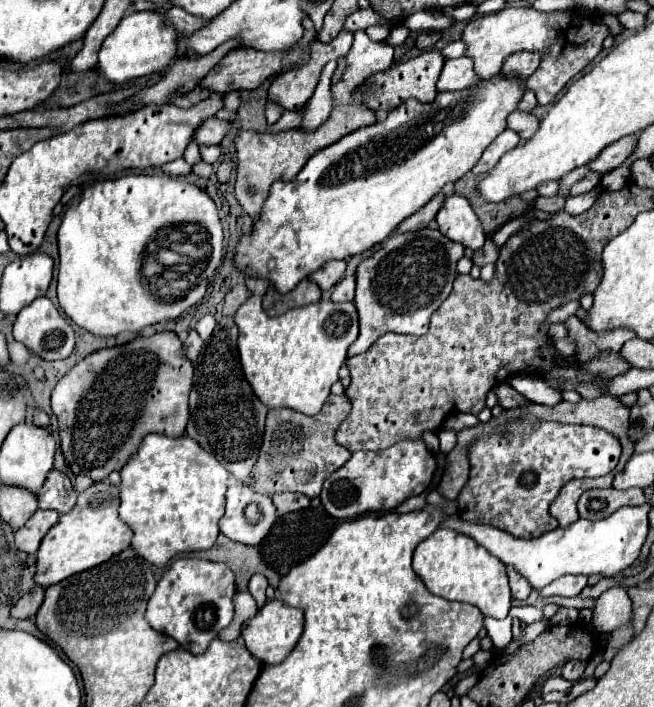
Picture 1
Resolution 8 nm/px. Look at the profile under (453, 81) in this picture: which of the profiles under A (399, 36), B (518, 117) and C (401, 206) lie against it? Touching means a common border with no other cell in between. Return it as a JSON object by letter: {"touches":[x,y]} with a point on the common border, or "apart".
{"A":"apart","B":"apart","C":{"touches":[460,89]}}

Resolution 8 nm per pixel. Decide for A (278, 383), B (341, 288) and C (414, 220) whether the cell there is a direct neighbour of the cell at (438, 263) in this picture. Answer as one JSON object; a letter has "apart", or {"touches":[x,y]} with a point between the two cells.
{"A":{"touches":[358,327]},"B":{"touches":[355,288]},"C":{"touches":[412,231]}}

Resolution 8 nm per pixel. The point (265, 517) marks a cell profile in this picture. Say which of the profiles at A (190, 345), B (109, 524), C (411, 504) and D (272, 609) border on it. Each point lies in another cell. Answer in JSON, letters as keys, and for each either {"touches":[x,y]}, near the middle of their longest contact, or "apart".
{"A":"apart","B":"apart","C":"apart","D":"apart"}

